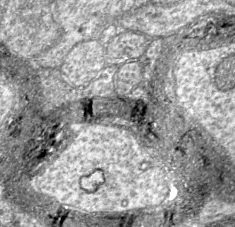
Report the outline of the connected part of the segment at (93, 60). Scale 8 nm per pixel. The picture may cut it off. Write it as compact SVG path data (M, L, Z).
M98 39L77 43L66 55L60 71L74 87L83 87L92 81L107 65L104 47Z

